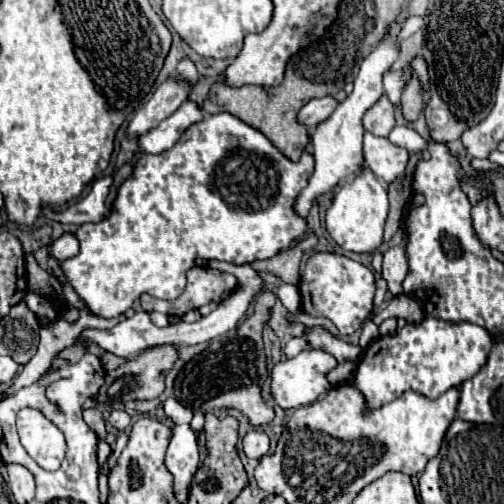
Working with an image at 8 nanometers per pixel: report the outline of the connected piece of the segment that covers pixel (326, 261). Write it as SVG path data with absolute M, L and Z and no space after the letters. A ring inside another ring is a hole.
M314 253L300 279L300 295L302 295L302 311L312 317L326 317L330 319L342 335L350 335L364 319L370 315L374 307L374 275L368 267L348 257L336 253Z

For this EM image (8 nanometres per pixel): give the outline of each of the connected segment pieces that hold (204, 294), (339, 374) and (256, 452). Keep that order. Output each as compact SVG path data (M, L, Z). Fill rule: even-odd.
M192 267L188 271L188 283L176 301L162 301L150 295L142 295L144 311L160 311L166 315L184 315L190 309L198 309L210 301L220 303L228 293L234 293L238 279L230 273L222 273L210 267Z
M346 361L346 363L340 363L334 371L330 371L330 375L328 375L328 381L332 386L342 385L342 383L348 383L350 379L352 379L352 375L354 375L354 369L356 369L356 365L354 363L350 363L350 361Z
M252 429L246 437L244 437L244 453L250 459L260 459L268 453L270 449L270 437L262 431L262 429Z

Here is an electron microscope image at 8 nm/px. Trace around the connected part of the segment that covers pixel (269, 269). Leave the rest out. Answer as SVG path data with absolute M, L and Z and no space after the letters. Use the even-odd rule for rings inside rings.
M308 235L304 241L300 241L298 245L274 255L272 259L264 259L264 261L254 261L250 263L250 267L258 273L272 273L278 279L282 279L284 283L298 283L298 267L300 267L300 259L302 253L306 249L312 249L316 245L316 237Z

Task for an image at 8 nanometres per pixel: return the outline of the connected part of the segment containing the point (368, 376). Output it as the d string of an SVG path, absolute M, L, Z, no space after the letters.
M428 317L418 325L402 327L396 335L372 341L358 363L352 385L364 393L370 409L398 399L406 389L414 389L436 399L450 387L458 387L462 381L478 373L478 369L486 363L490 349L492 337L484 327L468 321L450 323Z

